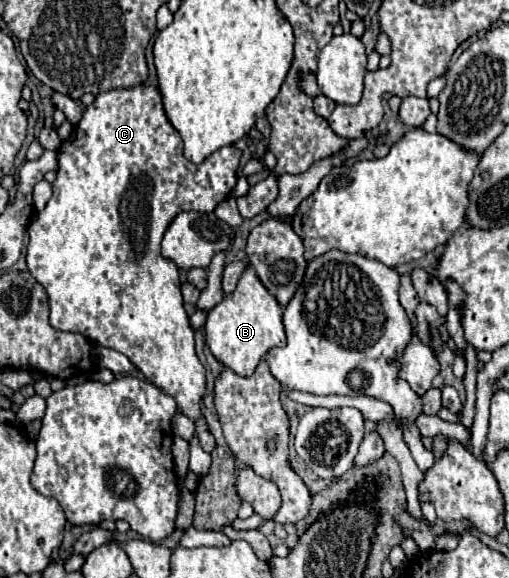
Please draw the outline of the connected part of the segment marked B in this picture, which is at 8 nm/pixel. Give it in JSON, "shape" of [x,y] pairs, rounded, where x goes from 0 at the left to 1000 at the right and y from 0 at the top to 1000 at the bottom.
{"shape":[[[489,457],[458,509],[442,512],[407,547],[403,557],[403,592],[415,612],[446,637],[470,651],[493,651],[513,626],[513,619],[540,599],[560,595],[560,571],[552,557],[548,522],[517,498]]]}

